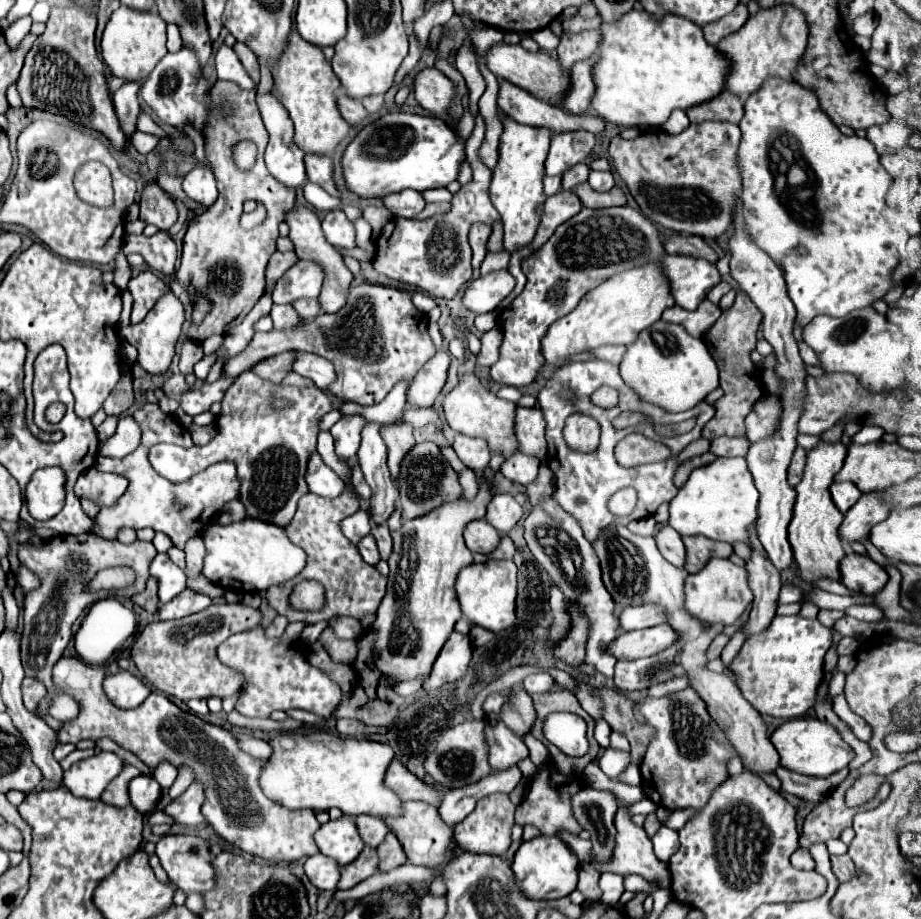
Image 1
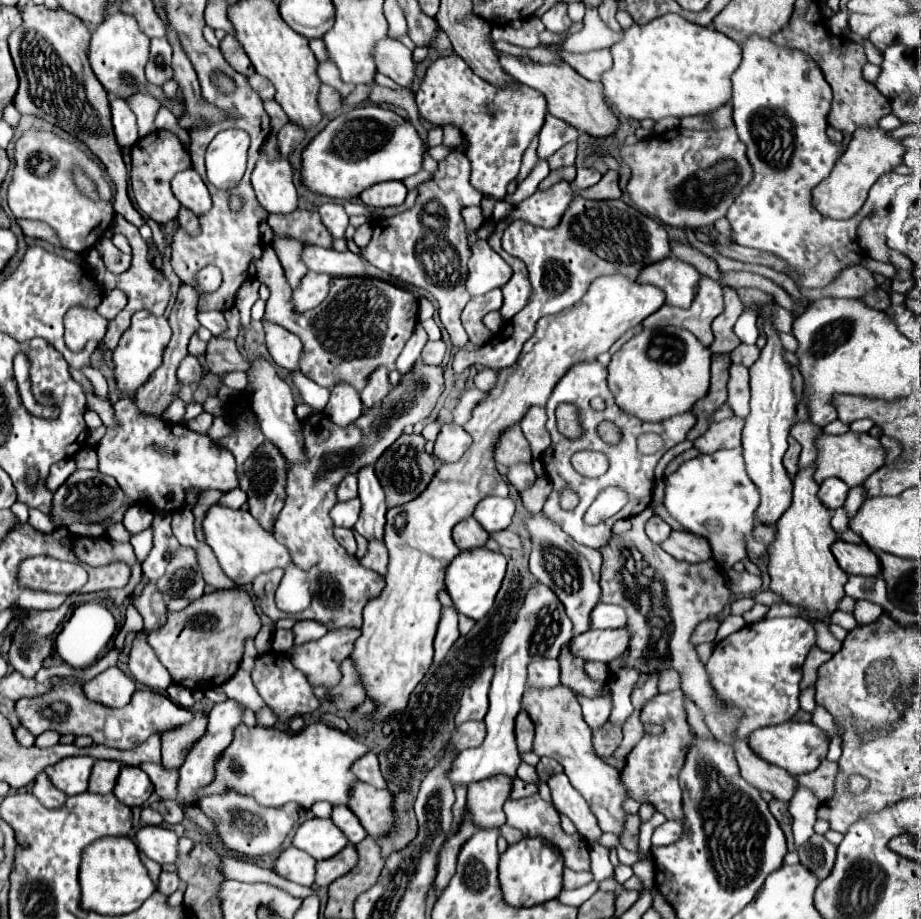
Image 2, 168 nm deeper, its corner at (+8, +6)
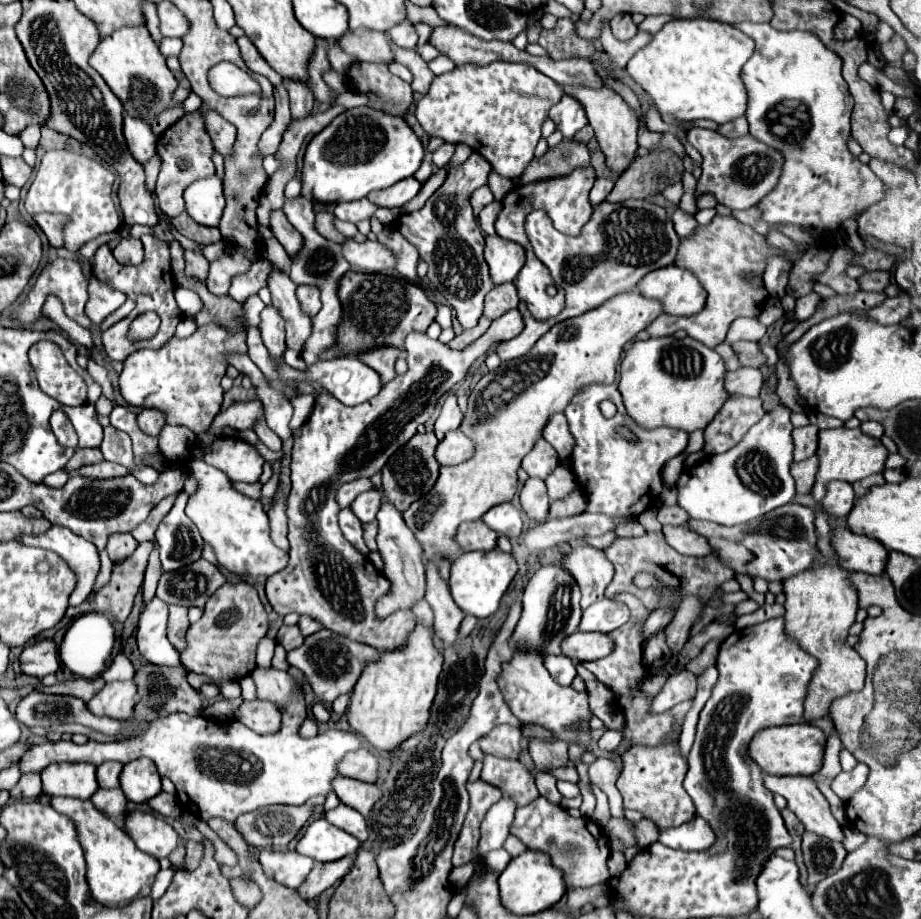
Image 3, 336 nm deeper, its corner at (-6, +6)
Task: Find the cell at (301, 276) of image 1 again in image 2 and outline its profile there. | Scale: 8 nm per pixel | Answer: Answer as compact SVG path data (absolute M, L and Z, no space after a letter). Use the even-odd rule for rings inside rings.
M305 246L303 260L309 270L325 272L329 276L363 276L365 260L351 250L337 252L333 248Z

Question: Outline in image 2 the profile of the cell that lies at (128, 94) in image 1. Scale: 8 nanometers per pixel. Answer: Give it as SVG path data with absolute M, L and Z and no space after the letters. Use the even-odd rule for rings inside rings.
M111 98L111 114L113 114L113 128L117 136L117 144L121 148L129 148L139 140L135 114L129 110L127 102L121 98Z

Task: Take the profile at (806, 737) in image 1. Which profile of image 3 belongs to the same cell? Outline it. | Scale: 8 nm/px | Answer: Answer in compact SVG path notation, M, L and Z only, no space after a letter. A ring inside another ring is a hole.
M809 722L801 724L787 724L787 726L773 726L757 732L755 740L751 742L751 758L761 766L763 772L779 774L779 776L793 776L793 774L805 774L813 776L823 766L823 754L827 746L827 736L821 728Z

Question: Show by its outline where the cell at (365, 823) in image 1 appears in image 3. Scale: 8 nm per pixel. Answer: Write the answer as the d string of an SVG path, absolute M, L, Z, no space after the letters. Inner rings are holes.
M339 804L335 810L329 810L329 812L325 814L325 818L327 818L331 824L339 826L341 830L357 836L359 842L365 842L367 836L369 836L369 828L367 828L365 818L363 818L357 810L349 808L349 806L345 806L345 804Z

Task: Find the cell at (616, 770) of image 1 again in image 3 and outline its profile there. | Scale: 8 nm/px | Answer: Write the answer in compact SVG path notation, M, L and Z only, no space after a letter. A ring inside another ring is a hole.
M607 730L599 740L599 748L611 752L613 748L617 748L621 744L621 740L623 740L623 732L621 730Z

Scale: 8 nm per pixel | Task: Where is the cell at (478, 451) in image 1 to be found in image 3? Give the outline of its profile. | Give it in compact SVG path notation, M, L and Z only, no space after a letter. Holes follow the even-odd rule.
M457 428L447 432L445 438L439 442L435 458L443 466L453 466L453 464L461 464L463 460L469 460L473 452L475 452L475 442Z

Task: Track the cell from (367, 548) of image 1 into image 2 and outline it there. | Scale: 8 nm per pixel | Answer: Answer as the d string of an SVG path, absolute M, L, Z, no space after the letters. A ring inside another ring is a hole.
M333 528L333 534L335 534L335 540L347 550L347 554L349 556L355 556L357 542L355 542L353 530L349 530L349 528Z

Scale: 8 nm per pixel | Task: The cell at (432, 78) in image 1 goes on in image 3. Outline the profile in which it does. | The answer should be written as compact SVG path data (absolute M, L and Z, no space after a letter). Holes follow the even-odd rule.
M369 30L347 32L339 40L339 44L347 54L355 56L361 62L377 62L377 64L395 62L393 48L389 44L387 34L383 32L369 32Z

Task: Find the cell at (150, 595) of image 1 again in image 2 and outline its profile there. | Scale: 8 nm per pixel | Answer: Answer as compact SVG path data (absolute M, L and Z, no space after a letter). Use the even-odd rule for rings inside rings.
M149 582L145 586L145 590L141 592L141 596L135 598L135 606L145 620L145 630L153 632L165 624L167 604L165 604L165 598L161 596L161 592L157 592L157 588L153 588L153 582Z

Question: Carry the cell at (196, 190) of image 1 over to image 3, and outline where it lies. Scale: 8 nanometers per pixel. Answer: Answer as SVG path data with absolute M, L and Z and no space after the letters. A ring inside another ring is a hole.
M217 174L207 176L203 180L195 180L185 188L185 204L187 214L203 224L203 226L217 226L225 208L223 198L223 184Z

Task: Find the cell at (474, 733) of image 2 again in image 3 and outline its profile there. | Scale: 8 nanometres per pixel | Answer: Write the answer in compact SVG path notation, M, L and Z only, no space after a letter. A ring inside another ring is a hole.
M509 724L495 726L487 736L479 740L479 746L485 754L501 756L501 758L519 758L519 728L513 728Z

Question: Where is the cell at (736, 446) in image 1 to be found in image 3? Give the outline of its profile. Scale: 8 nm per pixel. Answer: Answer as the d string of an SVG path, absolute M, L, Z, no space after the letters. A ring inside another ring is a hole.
M731 396L713 422L705 428L705 454L721 454L731 450L745 432L765 416L761 398Z

